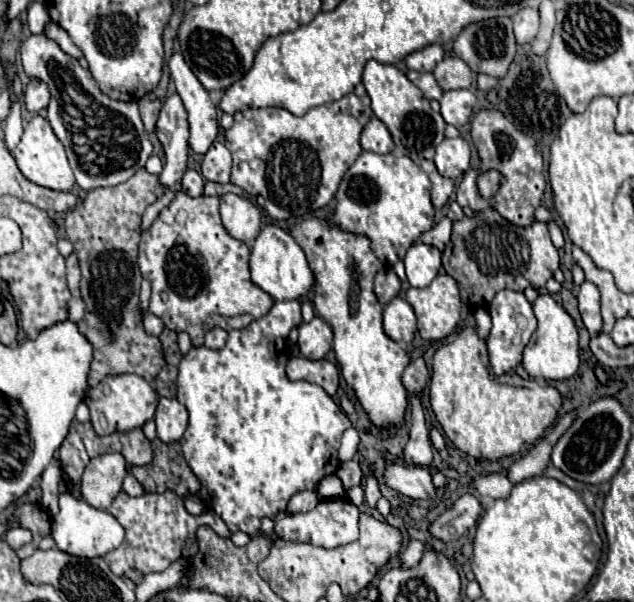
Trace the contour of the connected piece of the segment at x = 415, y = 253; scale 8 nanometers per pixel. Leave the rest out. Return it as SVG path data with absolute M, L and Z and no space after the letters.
M412 244L410 250L404 256L406 276L408 276L410 286L426 288L440 272L442 266L440 256L442 256L442 253L434 246Z

